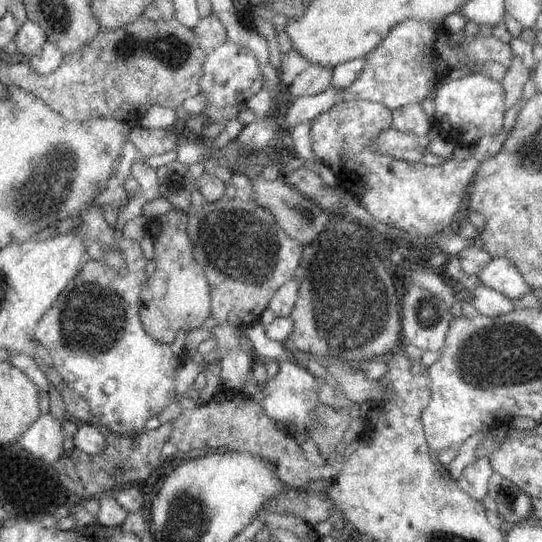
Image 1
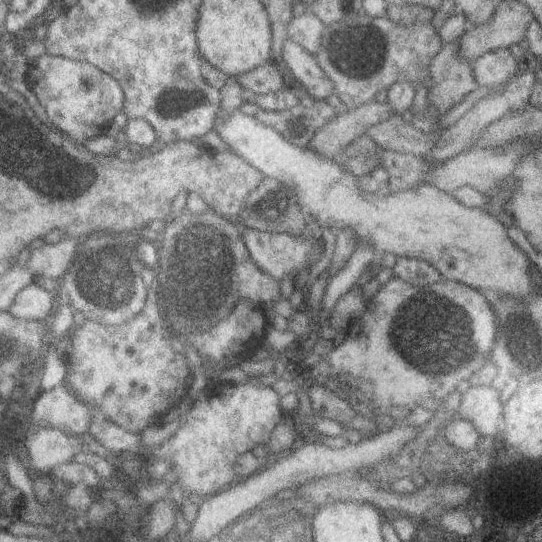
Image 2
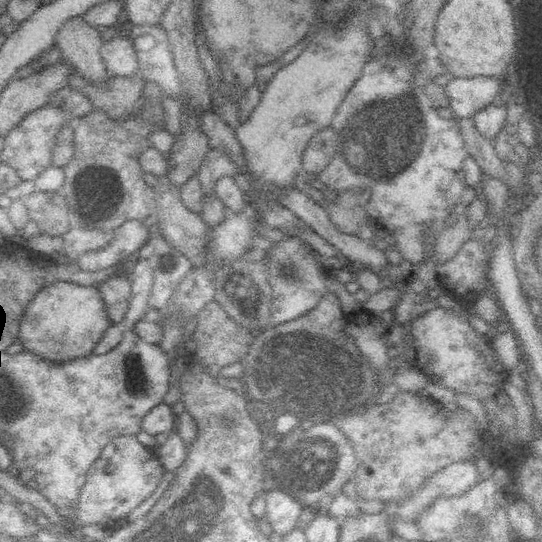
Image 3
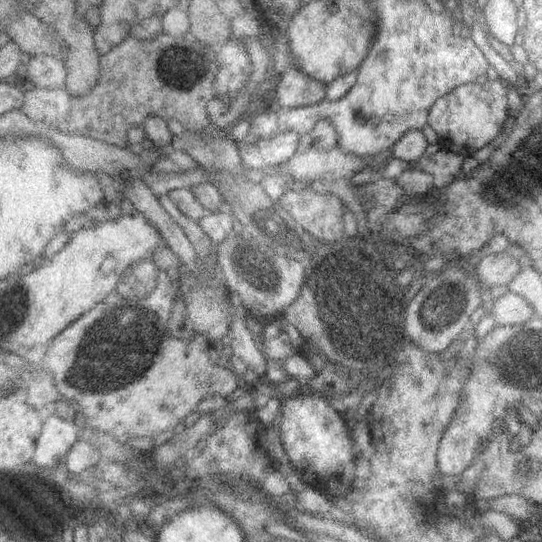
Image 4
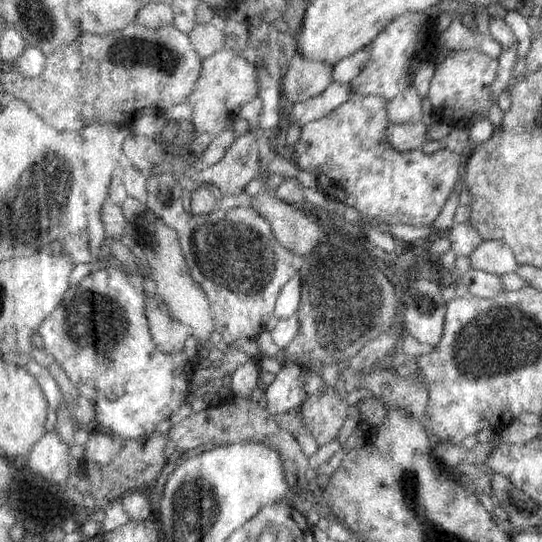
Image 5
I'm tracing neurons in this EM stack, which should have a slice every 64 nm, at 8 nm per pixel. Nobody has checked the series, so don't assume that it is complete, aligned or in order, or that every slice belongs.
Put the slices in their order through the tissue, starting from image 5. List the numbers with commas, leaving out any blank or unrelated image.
5, 1, 4, 3, 2

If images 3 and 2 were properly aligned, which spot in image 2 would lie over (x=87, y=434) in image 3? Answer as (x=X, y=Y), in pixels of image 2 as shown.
(x=119, y=58)

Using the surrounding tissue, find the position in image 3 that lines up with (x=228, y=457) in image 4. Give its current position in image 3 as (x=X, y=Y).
(x=476, y=264)

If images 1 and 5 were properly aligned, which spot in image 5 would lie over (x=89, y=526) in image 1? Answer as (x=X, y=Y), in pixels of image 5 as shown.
(x=98, y=536)

